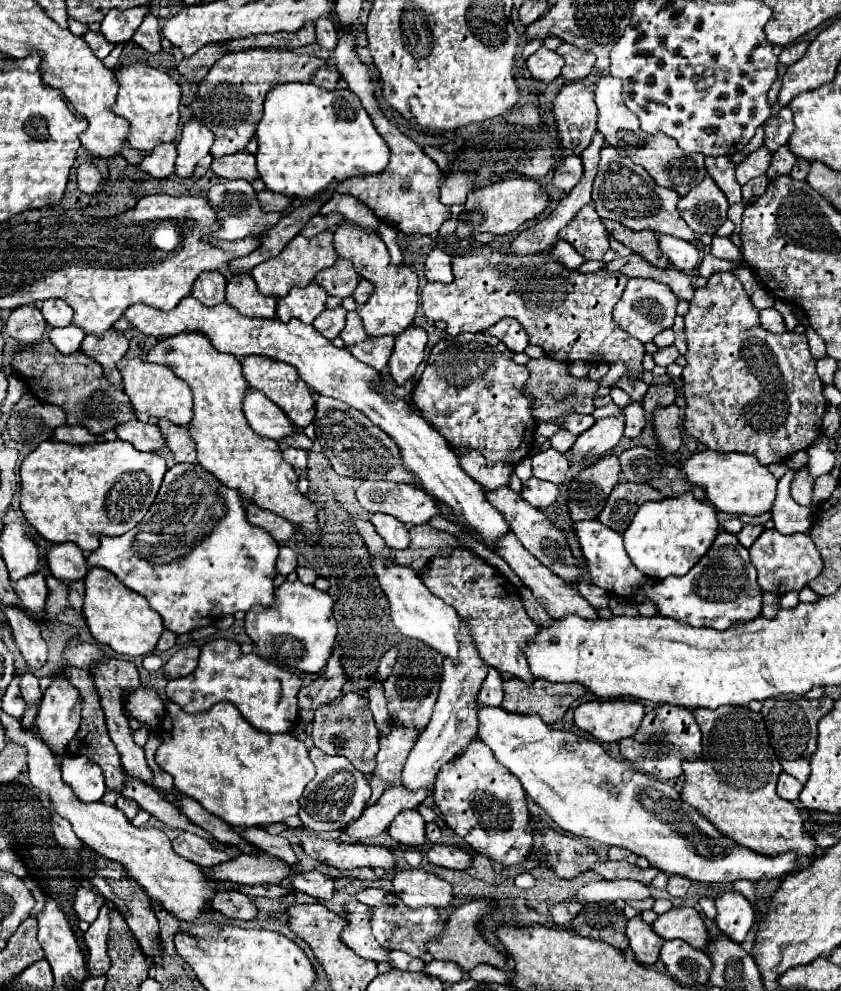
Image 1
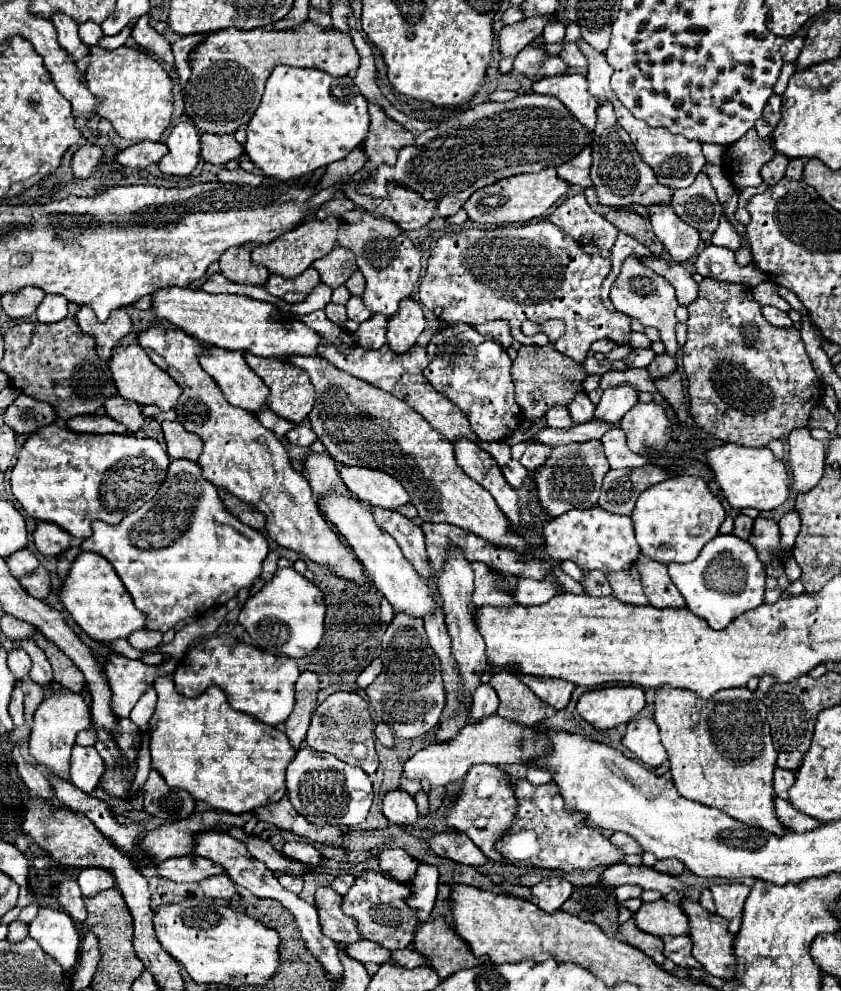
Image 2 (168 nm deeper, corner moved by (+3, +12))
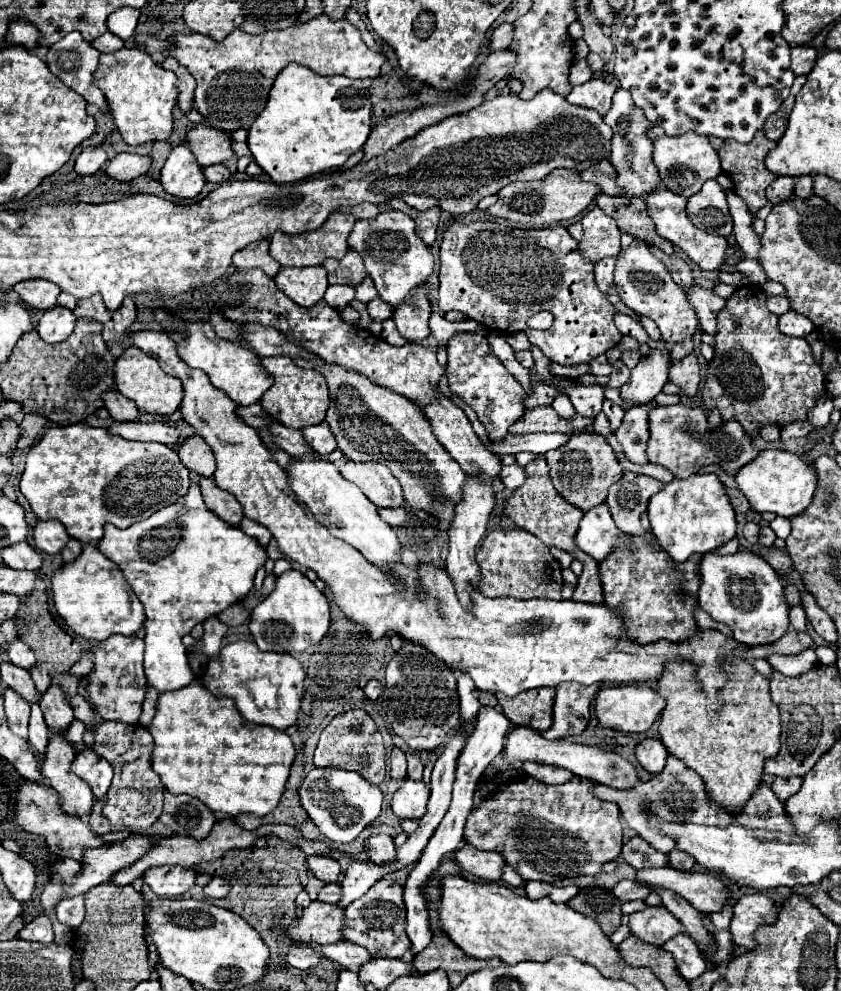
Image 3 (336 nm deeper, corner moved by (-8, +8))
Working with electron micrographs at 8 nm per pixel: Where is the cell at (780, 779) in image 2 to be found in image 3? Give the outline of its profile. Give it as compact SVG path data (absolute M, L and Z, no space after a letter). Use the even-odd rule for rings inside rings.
M774 777L774 781L772 781L772 791L776 791L782 801L788 801L794 793L798 793L800 785L802 785L802 777L790 777L790 779Z

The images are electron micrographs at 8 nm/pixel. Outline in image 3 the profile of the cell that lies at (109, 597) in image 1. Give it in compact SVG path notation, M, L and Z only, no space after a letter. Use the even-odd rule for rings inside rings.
M84 545L82 555L52 577L52 595L56 613L74 633L90 641L106 641L116 633L126 637L134 635L146 621L142 603L130 591L120 567L104 557L94 545Z

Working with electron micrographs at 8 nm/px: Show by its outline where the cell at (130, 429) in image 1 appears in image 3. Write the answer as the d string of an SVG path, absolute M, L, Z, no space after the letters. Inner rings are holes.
M108 391L104 395L104 407L110 411L110 417L114 421L136 421L138 415L140 415L140 411L134 405L134 401L126 399L118 391Z

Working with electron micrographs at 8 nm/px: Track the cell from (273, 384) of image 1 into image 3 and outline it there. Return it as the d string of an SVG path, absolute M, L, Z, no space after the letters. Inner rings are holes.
M262 357L264 369L274 377L274 385L262 395L260 405L282 425L292 429L304 429L324 421L328 409L328 385L324 377L314 369L302 369L294 365L290 357Z

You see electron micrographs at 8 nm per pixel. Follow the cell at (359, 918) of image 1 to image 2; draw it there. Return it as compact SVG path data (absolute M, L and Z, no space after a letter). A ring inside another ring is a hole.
M321 887L315 893L315 907L317 907L321 931L325 933L325 937L333 939L335 943L345 943L345 945L361 939L357 925L353 925L355 921L349 919L347 915L343 915L341 901L339 899L325 899L323 901Z

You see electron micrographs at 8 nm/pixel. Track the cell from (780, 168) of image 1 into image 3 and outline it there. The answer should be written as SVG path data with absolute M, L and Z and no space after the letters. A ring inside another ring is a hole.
M776 177L768 189L766 189L766 197L772 205L786 201L794 191L794 177Z

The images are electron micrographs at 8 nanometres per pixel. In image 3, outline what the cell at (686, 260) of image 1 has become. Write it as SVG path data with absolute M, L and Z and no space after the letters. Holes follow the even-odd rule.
M660 187L656 189L654 193L648 193L648 197L644 197L646 205L648 205L648 213L652 215L654 223L656 223L656 231L660 237L668 239L672 245L678 245L700 269L706 269L706 271L714 271L720 267L720 263L724 261L724 251L728 247L728 241L720 235L710 235L710 233L704 233L702 229L694 227L690 221L688 221L688 215L686 215L686 197L680 197L672 191L668 191L666 187Z

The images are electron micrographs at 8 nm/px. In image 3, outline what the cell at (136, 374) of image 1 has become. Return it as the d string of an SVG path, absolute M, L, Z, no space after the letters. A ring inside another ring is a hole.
M138 347L124 349L124 353L116 359L116 365L114 365L114 381L116 381L116 389L124 397L132 399L140 411L154 413L154 415L170 415L170 413L174 413L180 407L182 397L184 397L180 379L176 379L172 375L166 375L160 369L158 361L154 357L148 357Z

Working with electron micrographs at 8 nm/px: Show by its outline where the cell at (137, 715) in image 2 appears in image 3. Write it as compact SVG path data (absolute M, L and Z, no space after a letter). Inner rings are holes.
M190 481L190 489L184 497L180 497L180 501L156 511L152 517L138 521L128 529L104 525L104 537L98 543L98 549L122 569L128 585L144 605L144 613L146 613L144 673L148 685L160 693L186 687L194 681L194 671L188 665L182 637L190 633L196 623L202 623L204 619L218 615L226 607L242 601L254 585L256 571L268 559L266 547L262 547L254 537L246 535L240 527L228 525L214 511L206 507L198 481Z

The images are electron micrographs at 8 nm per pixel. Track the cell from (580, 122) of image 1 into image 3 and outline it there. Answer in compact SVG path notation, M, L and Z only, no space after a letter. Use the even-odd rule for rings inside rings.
M590 79L578 87L572 87L566 101L572 105L594 109L604 117L606 111L610 109L610 101L612 101L614 91L616 91L616 87L608 85L604 79Z

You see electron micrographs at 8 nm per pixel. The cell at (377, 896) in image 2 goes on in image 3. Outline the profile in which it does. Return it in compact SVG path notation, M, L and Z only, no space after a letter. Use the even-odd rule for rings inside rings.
M390 877L376 881L360 899L346 907L344 937L356 945L366 947L372 957L402 957L410 949L410 939L406 935L406 905L402 893L402 885Z

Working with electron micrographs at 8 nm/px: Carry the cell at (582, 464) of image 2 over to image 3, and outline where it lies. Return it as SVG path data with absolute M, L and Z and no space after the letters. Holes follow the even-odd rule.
M592 433L572 435L568 445L548 451L544 457L548 461L550 477L552 477L556 491L570 505L574 505L582 511L590 511L592 507L604 503L610 485L614 485L622 477L622 467L614 455L614 449L600 435L592 435Z

